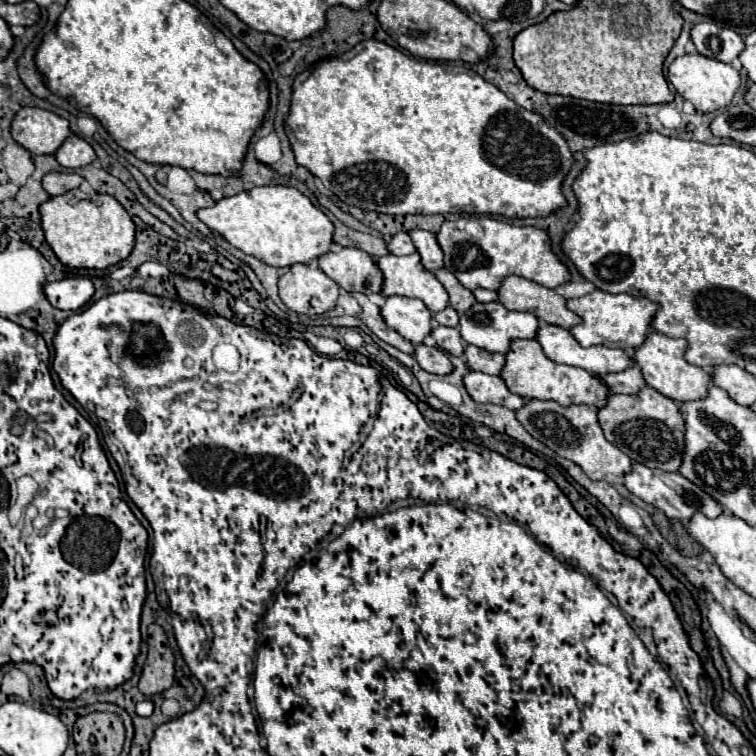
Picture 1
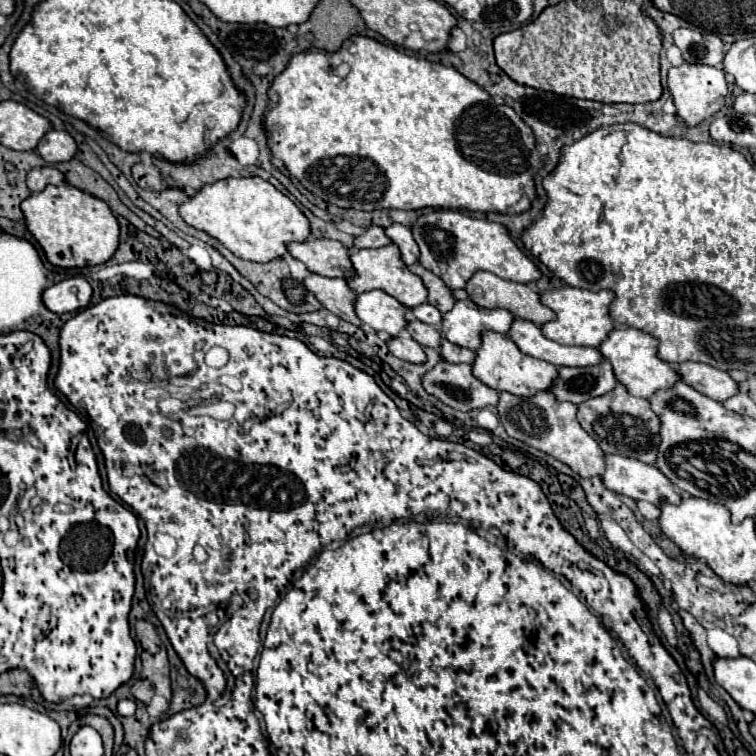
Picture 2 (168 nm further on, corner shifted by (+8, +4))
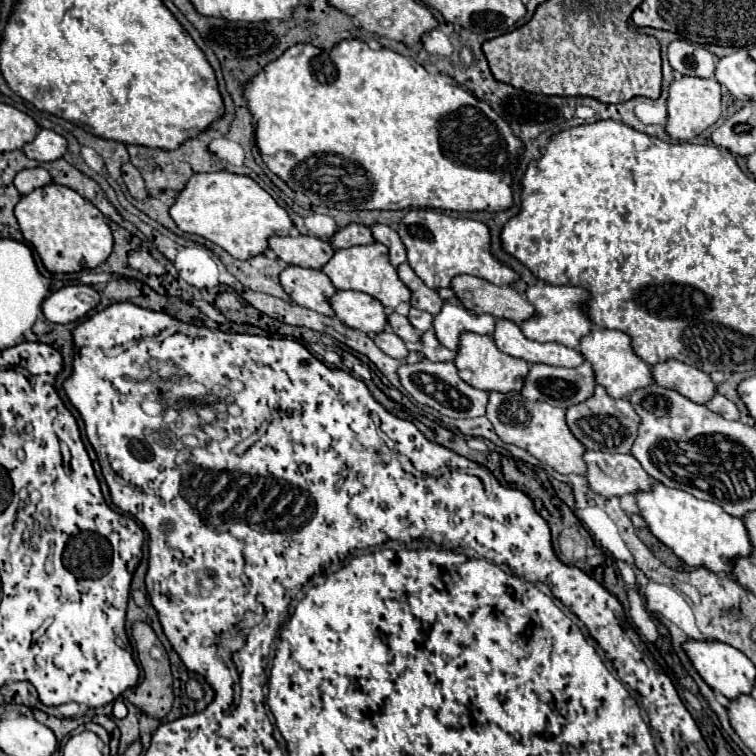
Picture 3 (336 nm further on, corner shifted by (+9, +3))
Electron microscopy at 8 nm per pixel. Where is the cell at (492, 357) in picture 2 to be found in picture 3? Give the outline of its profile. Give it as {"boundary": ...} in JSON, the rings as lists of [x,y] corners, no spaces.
{"boundary":[[[463,332],[459,336],[457,358],[455,358],[453,364],[457,366],[457,372],[459,372],[461,380],[465,380],[469,386],[485,390],[485,392],[521,390],[525,370],[529,370],[529,364],[525,360],[501,354],[491,336],[481,336],[481,334],[473,334],[473,332]]]}

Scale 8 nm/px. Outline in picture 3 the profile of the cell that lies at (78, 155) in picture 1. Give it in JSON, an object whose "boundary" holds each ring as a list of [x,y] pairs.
{"boundary":[[[39,130],[37,136],[31,142],[27,142],[21,150],[27,158],[49,162],[61,158],[67,152],[67,140],[53,130]]]}

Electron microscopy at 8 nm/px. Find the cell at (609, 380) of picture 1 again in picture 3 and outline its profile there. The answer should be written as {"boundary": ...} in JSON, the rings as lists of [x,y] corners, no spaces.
{"boundary":[[[589,362],[577,368],[549,364],[531,364],[521,394],[531,402],[547,402],[557,408],[569,408],[593,394],[595,378]]]}

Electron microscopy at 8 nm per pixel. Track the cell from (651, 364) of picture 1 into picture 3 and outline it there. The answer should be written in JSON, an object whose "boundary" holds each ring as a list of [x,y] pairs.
{"boundary":[[[593,328],[587,336],[579,342],[581,356],[593,366],[595,382],[601,384],[611,398],[627,398],[633,390],[645,388],[653,384],[651,368],[633,354],[633,348],[629,346],[629,336],[621,334],[619,330],[607,330],[607,328]]]}

